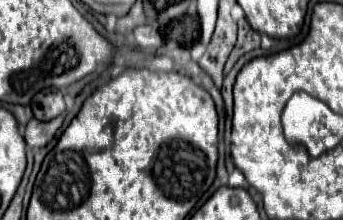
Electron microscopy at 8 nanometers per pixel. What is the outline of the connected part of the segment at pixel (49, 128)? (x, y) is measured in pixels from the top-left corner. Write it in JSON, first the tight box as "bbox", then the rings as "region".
{"bbox":[24,116,64,150],"region":[[[58,116],[58,118],[48,120],[48,122],[40,122],[40,120],[32,118],[32,120],[28,122],[28,126],[26,126],[26,132],[24,132],[26,144],[28,144],[30,148],[34,148],[34,150],[46,146],[46,144],[56,136],[56,132],[60,130],[62,122],[64,122],[64,116]]]}

